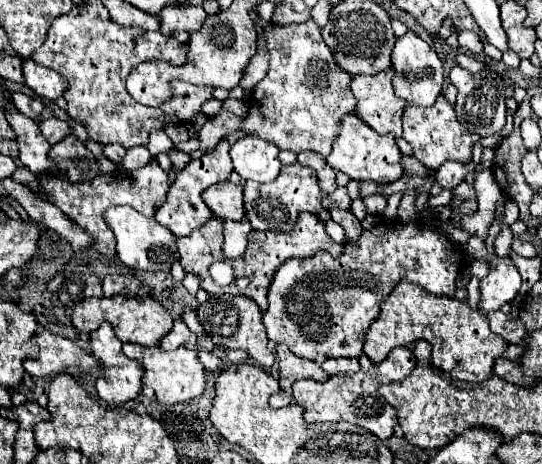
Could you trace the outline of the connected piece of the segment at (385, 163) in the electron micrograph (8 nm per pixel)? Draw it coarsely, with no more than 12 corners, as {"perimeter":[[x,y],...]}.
{"perimeter":[[355,112],[341,122],[327,164],[351,180],[389,184],[403,174],[393,134]]}

